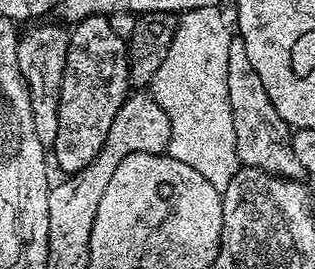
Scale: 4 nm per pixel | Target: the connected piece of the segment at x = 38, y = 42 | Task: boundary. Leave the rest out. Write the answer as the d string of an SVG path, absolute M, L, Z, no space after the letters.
M54 23L43 24L27 33L24 31L17 46L17 66L29 92L33 126L37 130L37 138L41 138L44 146L54 145L57 138L57 110L61 102L61 82L69 39L68 29L62 23Z

